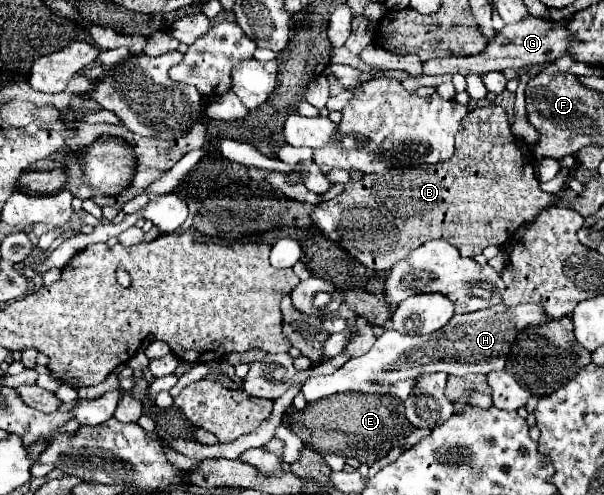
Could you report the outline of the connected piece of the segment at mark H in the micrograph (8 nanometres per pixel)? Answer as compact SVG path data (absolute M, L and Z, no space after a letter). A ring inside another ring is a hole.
M500 302L486 310L478 310L470 314L454 314L454 318L442 330L438 330L438 334L408 336L408 334L398 334L396 330L388 328L378 336L370 352L348 360L342 368L338 368L330 376L310 378L304 384L302 394L308 402L316 402L320 398L340 394L340 392L388 394L394 382L414 378L416 374L446 372L452 376L466 376L470 372L488 374L492 370L504 370L514 338L522 330L530 326L546 326L546 322L550 322L548 314L544 314L542 306L534 302L518 304L512 308Z

